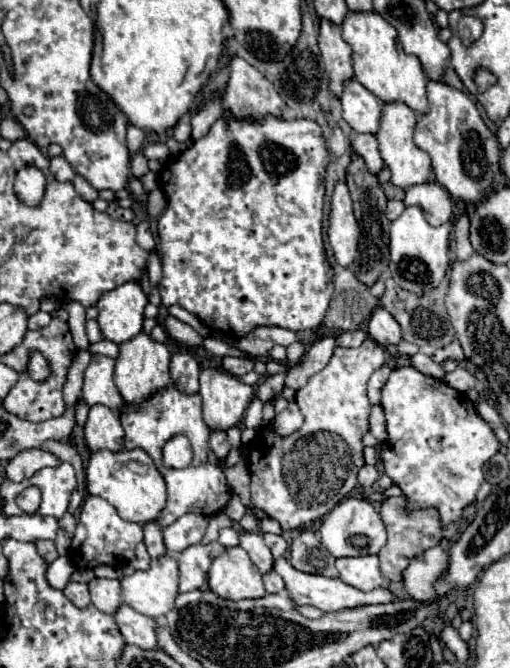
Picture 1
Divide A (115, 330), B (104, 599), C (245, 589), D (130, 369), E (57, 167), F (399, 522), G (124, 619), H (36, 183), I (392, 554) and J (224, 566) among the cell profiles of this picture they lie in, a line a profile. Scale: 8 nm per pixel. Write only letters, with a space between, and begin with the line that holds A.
A
B
C J
D
E
F I
G
H

